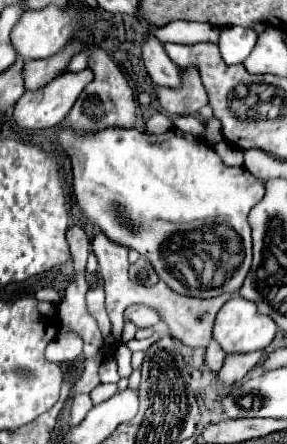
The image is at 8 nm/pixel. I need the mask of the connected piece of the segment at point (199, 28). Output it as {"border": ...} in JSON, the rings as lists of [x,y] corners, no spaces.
{"border":[[[170,21],[160,31],[154,31],[162,43],[198,43],[198,41],[218,41],[220,27],[214,27],[210,23],[192,23],[192,21]]]}

